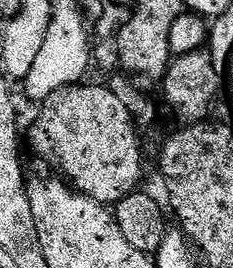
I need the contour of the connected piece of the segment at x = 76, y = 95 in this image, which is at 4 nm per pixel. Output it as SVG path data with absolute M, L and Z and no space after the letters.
M76 85L61 88L51 93L40 104L41 112L33 123L29 135L27 131L27 143L33 146L33 151L45 163L50 163L52 170L60 178L64 179L74 191L81 195L91 197L96 203L115 205L123 197L138 190L141 184L141 139L137 136L139 130L133 114L115 97L108 86L83 87Z

